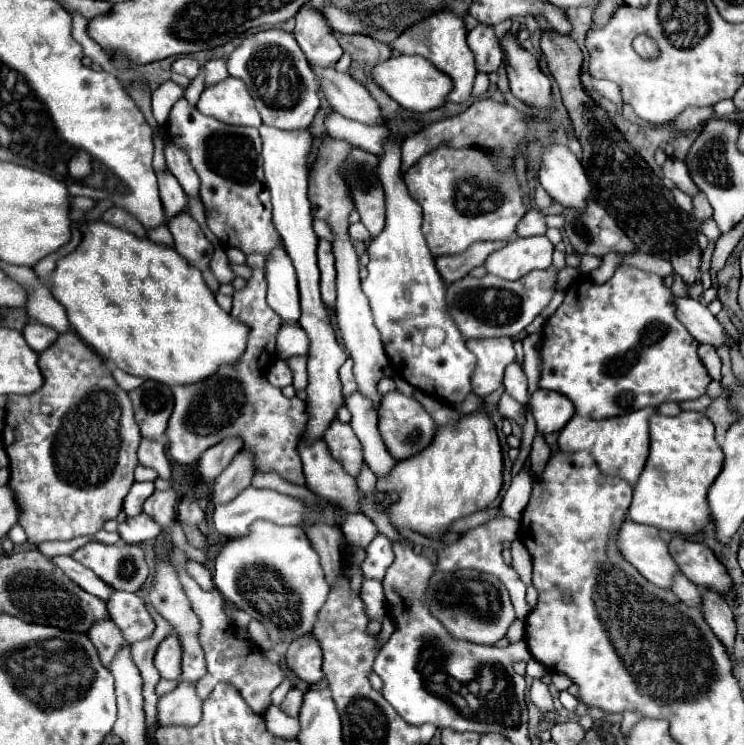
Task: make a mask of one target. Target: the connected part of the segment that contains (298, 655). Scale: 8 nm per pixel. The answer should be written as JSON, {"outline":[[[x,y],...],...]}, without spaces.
{"outline":[[[307,635],[301,637],[299,641],[293,641],[289,645],[289,651],[285,655],[287,659],[287,667],[305,683],[319,683],[323,677],[321,671],[321,663],[323,663],[323,655],[319,649],[319,643]]]}

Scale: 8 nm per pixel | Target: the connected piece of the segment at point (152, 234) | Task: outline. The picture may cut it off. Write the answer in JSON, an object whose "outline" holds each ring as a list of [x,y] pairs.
{"outline":[[[159,225],[155,229],[149,229],[149,239],[155,241],[155,243],[163,243],[163,245],[173,247],[173,237],[171,237],[167,225]]]}

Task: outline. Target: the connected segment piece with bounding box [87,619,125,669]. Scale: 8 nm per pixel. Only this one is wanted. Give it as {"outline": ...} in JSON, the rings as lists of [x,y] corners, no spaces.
{"outline":[[[97,621],[93,629],[89,629],[89,639],[93,641],[93,645],[97,647],[99,659],[101,663],[109,669],[111,661],[115,659],[115,655],[121,651],[125,639],[121,635],[121,631],[117,629],[117,625],[113,621]]]}

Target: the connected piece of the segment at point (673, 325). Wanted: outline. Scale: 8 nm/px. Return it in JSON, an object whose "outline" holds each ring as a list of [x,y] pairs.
{"outline":[[[621,265],[617,267],[615,275],[603,283],[603,285],[593,285],[589,279],[577,279],[565,295],[565,301],[561,303],[561,307],[547,319],[545,327],[543,327],[543,335],[541,335],[541,377],[539,377],[539,387],[541,389],[549,389],[549,391],[557,391],[561,395],[565,395],[573,405],[575,405],[575,413],[579,413],[585,419],[609,419],[609,417],[617,417],[623,413],[631,413],[643,407],[659,407],[665,401],[687,401],[687,399],[697,399],[701,395],[705,395],[707,385],[711,383],[711,377],[707,373],[707,369],[703,367],[703,363],[697,357],[697,347],[699,343],[691,337],[691,333],[687,333],[687,329],[683,329],[683,325],[679,325],[677,317],[675,317],[675,303],[673,303],[673,293],[669,287],[665,287],[661,277],[655,277],[647,271],[635,269],[635,267],[627,267]]]}

